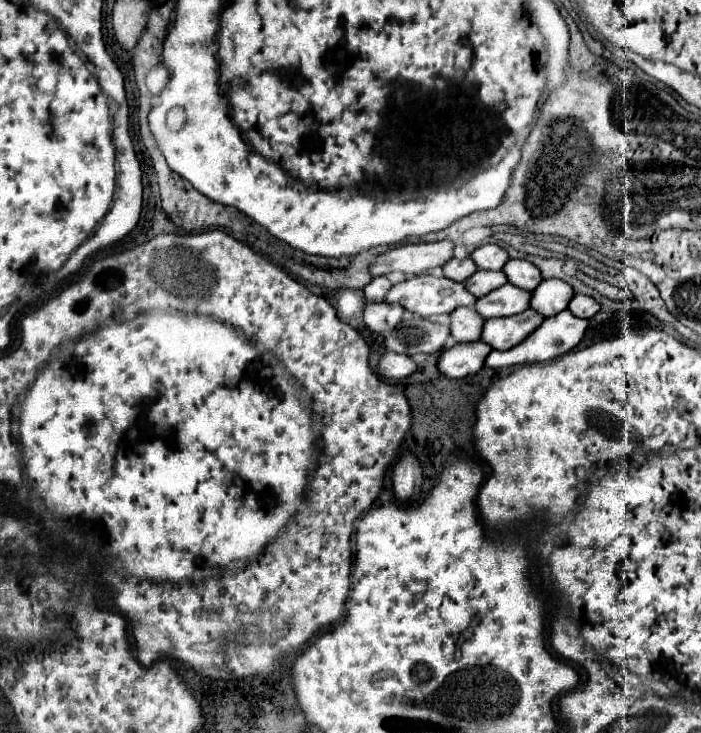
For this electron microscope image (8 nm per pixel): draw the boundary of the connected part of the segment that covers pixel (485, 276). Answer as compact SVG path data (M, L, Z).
M477 270L473 276L469 276L465 280L465 288L477 298L489 294L491 290L495 290L503 284L507 284L507 276L501 270L495 270L495 272L493 270Z

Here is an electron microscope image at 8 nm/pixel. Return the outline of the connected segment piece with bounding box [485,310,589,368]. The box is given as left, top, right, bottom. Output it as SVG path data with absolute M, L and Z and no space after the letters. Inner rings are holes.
M563 310L563 312L559 312L551 318L545 318L543 324L531 336L527 336L521 344L517 344L515 348L505 350L505 352L493 350L487 356L485 366L489 366L489 368L509 368L509 366L523 366L523 364L533 364L533 362L549 362L549 360L573 350L581 342L583 334L587 330L587 324L589 324L587 320L573 316L569 310Z

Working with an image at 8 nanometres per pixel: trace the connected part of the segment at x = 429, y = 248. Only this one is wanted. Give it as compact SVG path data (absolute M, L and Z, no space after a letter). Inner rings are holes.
M419 242L419 244L403 244L395 246L375 258L375 264L369 266L371 276L383 276L387 272L405 272L405 274L421 274L429 268L443 266L453 258L453 242Z

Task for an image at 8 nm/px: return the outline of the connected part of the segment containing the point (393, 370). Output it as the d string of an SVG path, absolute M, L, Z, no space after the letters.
M385 352L379 360L379 366L377 366L377 372L381 378L387 378L387 380L401 380L401 378L407 378L411 376L413 372L417 370L417 364L405 356L405 354L395 354L395 352Z

